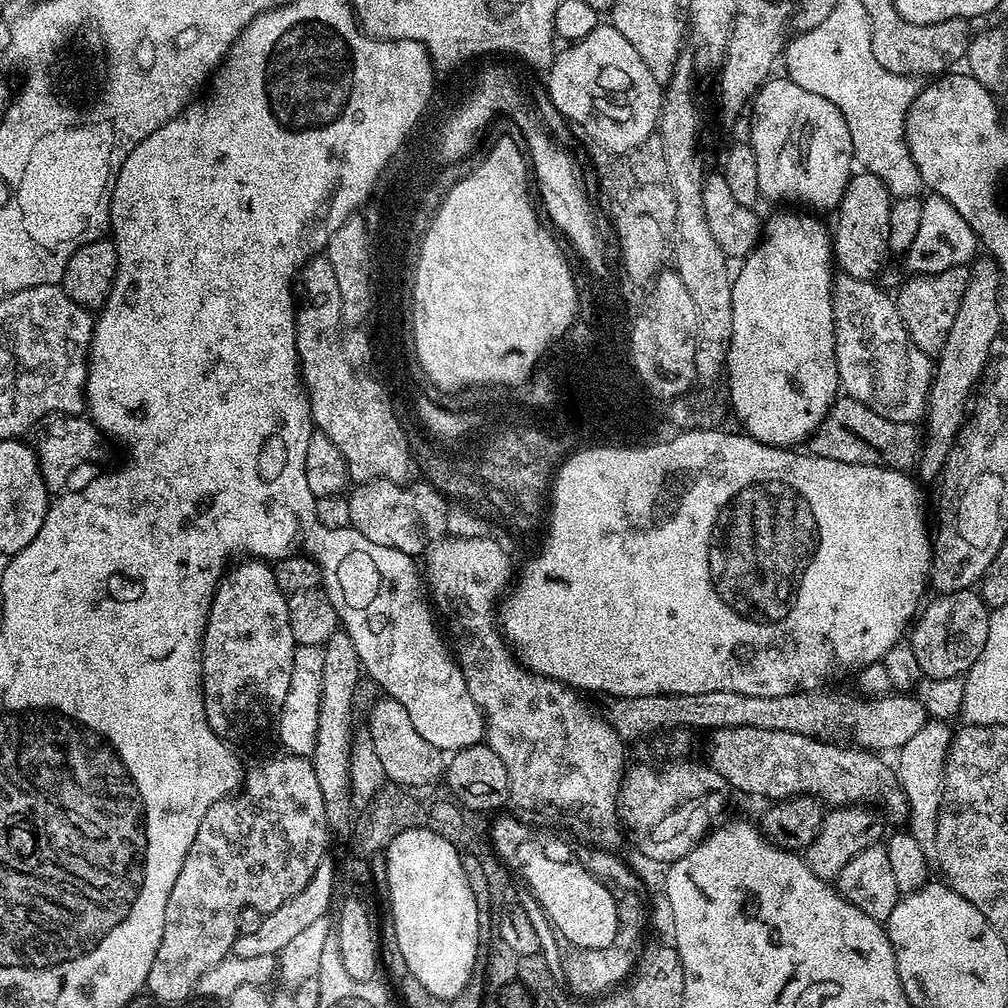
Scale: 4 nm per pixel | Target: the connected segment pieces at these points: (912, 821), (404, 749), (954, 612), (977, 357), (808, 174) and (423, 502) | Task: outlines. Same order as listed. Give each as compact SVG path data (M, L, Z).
M926 722L914 734L914 738L899 745L900 761L895 761L896 776L900 780L900 789L906 794L908 818L906 830L929 854L935 853L938 838L938 810L944 793L944 763L952 745L953 729L944 722Z
M399 708L376 710L370 718L368 735L373 740L376 755L384 767L387 781L404 788L420 788L436 783L445 775L444 754L432 745L415 726L413 716Z
M976 590L946 592L935 598L937 600L930 601L928 609L926 604L911 625L912 656L927 679L963 677L974 666L986 646L986 638L990 634L990 609Z
M991 258L980 259L973 259L970 264L968 285L958 308L958 314L954 318L954 326L950 326L946 346L940 351L938 363L934 368L932 386L928 390L928 411L926 413L928 432L926 428L924 451L920 453L918 465L921 481L932 480L935 476L937 479L943 473L950 450L956 443L956 435L963 428L965 419L969 415L970 401L981 383L984 369L988 367L988 361L992 359L990 346L994 338L998 338L1002 331L1002 325L1000 325L1000 283L1002 283L1000 268Z
M769 78L754 97L754 108L760 112L768 112L756 120L756 149L757 161L760 163L760 187L762 196L767 200L789 200L789 205L796 203L809 204L817 213L839 209L840 199L849 180L854 175L854 145L848 129L846 118L826 98L818 94L810 94L802 90L793 80L787 78Z
M381 479L357 483L356 489L353 487L346 496L350 506L350 527L370 538L370 542L378 542L378 546L402 550L402 554L410 554L413 558L423 557L437 540L445 539L449 531L449 501L429 483L419 483L403 486Z

